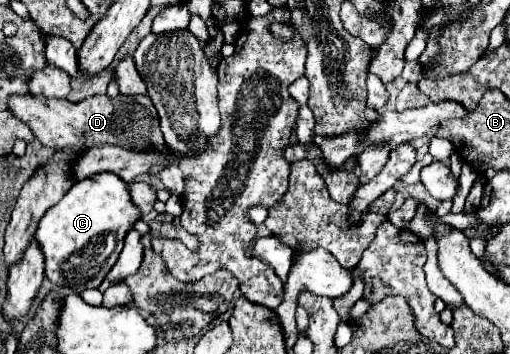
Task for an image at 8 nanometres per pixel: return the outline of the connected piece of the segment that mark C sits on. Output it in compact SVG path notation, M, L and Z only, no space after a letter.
M104 172L88 180L78 180L64 198L42 216L36 230L36 240L46 256L46 276L50 282L78 294L86 288L98 288L116 264L124 248L124 238L138 218L140 210L134 206L128 184L120 180L120 176Z

